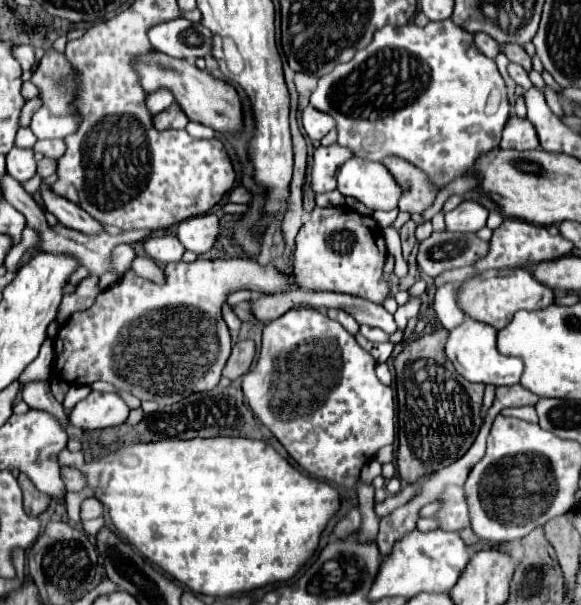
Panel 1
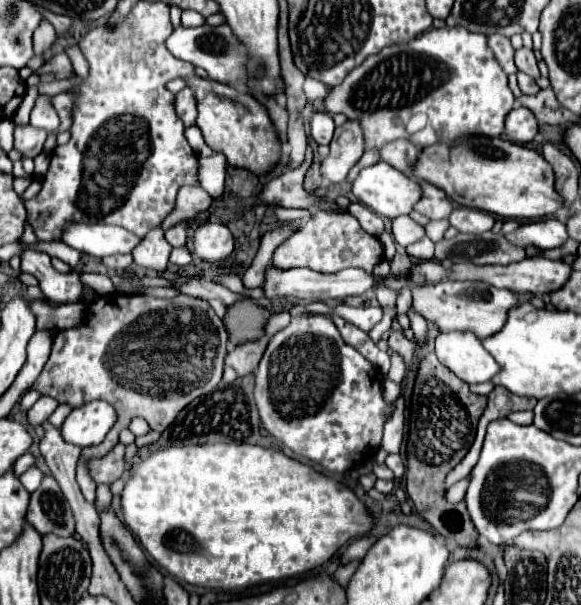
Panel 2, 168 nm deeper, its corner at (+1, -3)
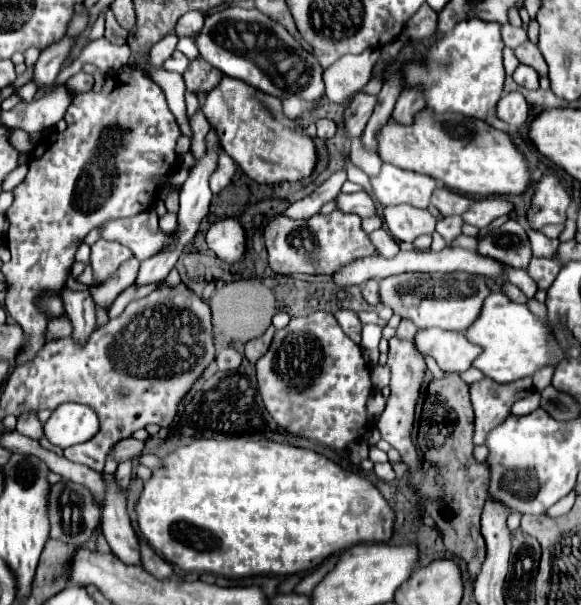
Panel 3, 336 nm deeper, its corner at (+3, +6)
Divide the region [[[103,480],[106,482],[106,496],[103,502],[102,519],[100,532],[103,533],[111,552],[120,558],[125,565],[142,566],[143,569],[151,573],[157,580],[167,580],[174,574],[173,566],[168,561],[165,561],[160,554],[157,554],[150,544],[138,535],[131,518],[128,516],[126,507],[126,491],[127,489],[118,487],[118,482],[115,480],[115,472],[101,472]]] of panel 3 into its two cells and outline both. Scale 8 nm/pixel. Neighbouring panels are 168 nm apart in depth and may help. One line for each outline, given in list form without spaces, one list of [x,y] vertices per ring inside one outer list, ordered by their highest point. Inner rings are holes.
[[[101,472],[106,482],[100,532],[103,533],[111,552],[125,565],[141,566],[138,531],[131,524],[126,507],[127,489],[118,487],[115,472]]]
[[[140,535],[137,536],[139,550],[140,550],[140,560],[143,569],[151,573],[157,580],[167,580],[171,578],[174,574],[173,566],[168,561],[165,561],[160,554],[157,554],[150,544],[141,538]]]

